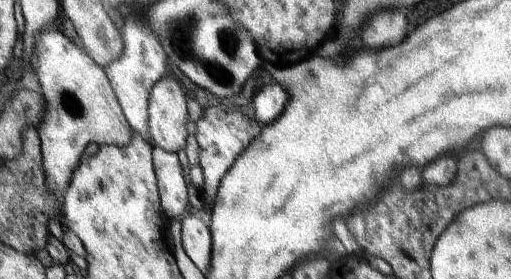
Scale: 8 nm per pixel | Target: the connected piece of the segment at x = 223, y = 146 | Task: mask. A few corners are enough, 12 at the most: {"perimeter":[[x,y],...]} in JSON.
{"perimeter":[[217,105],[195,121],[211,211],[221,179],[262,128]]}

